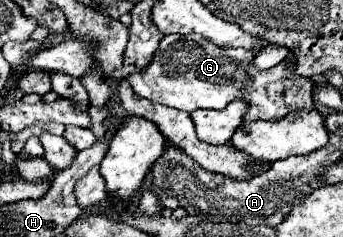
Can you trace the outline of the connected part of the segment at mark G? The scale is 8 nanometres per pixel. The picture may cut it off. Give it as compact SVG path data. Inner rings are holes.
M165 35L151 65L129 77L129 83L139 97L187 113L195 109L225 109L225 105L235 99L243 99L249 105L243 117L245 121L279 121L293 111L309 111L309 87L313 87L311 79L289 73L289 65L283 63L273 69L259 71L253 67L253 57L255 55L249 55L245 49L221 49L219 45L213 45L213 41L205 41L205 37ZM167 49L169 63L163 55Z

